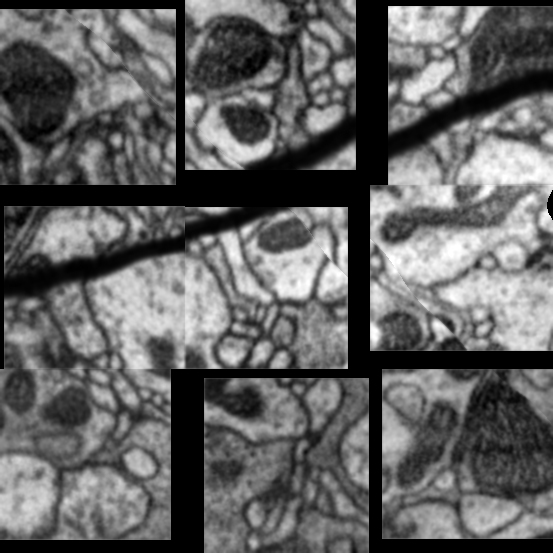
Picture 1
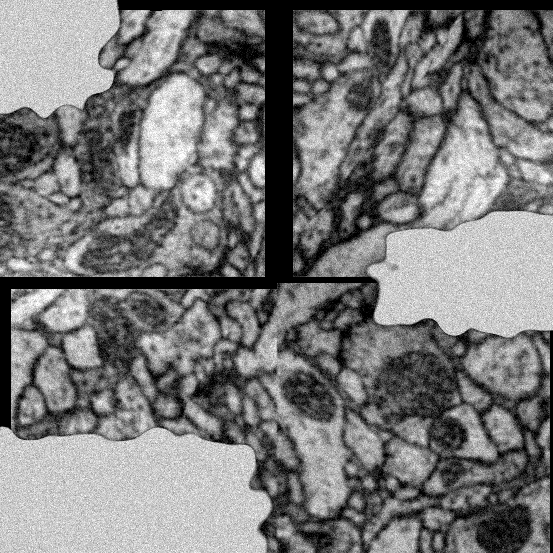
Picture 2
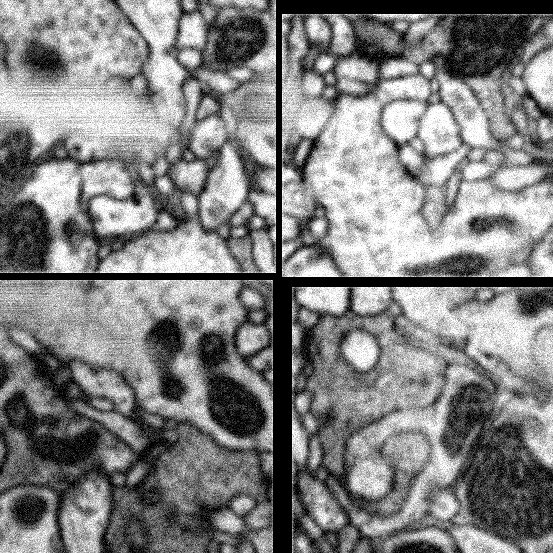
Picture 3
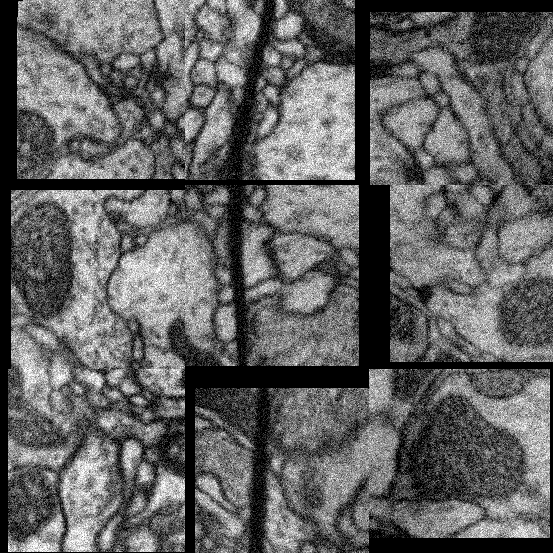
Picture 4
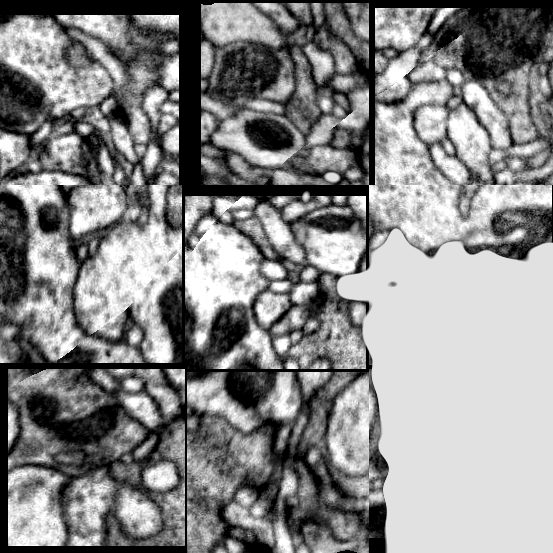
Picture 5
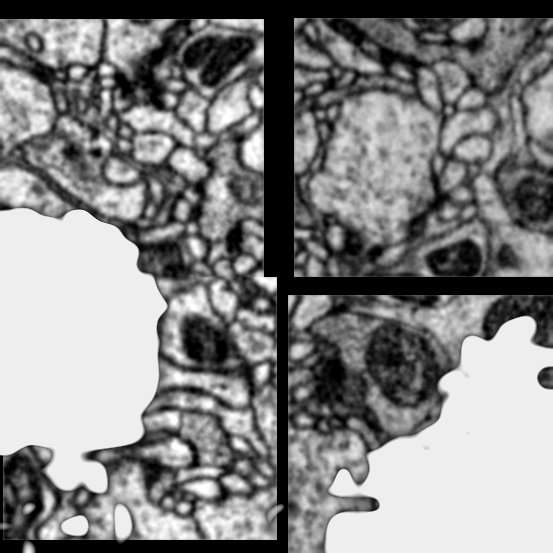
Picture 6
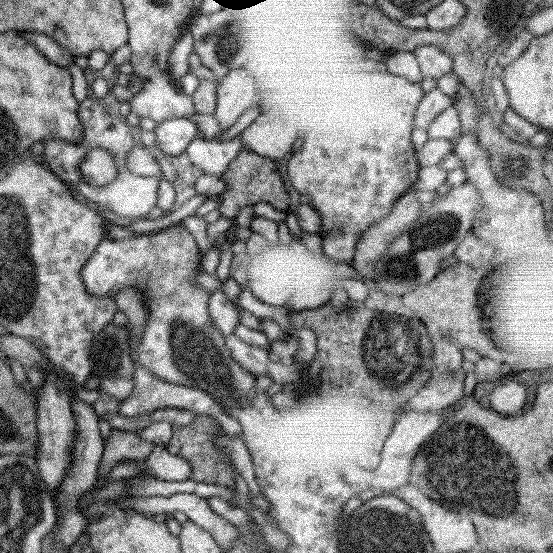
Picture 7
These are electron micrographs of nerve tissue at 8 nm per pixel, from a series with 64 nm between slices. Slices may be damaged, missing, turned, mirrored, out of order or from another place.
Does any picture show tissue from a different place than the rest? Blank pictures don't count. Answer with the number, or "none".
2

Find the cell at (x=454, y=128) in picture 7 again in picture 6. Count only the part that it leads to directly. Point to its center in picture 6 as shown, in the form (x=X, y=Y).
(x=475, y=150)

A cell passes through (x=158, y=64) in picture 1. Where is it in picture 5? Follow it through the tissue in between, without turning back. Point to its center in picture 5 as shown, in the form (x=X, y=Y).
(x=155, y=97)

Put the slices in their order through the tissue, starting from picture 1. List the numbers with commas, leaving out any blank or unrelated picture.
1, 5, 3, 4, 7, 6

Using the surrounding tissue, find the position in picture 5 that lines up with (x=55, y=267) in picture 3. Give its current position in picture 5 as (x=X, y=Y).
(x=38, y=269)

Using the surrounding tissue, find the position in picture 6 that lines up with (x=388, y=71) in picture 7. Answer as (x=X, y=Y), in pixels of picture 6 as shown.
(x=410, y=87)

